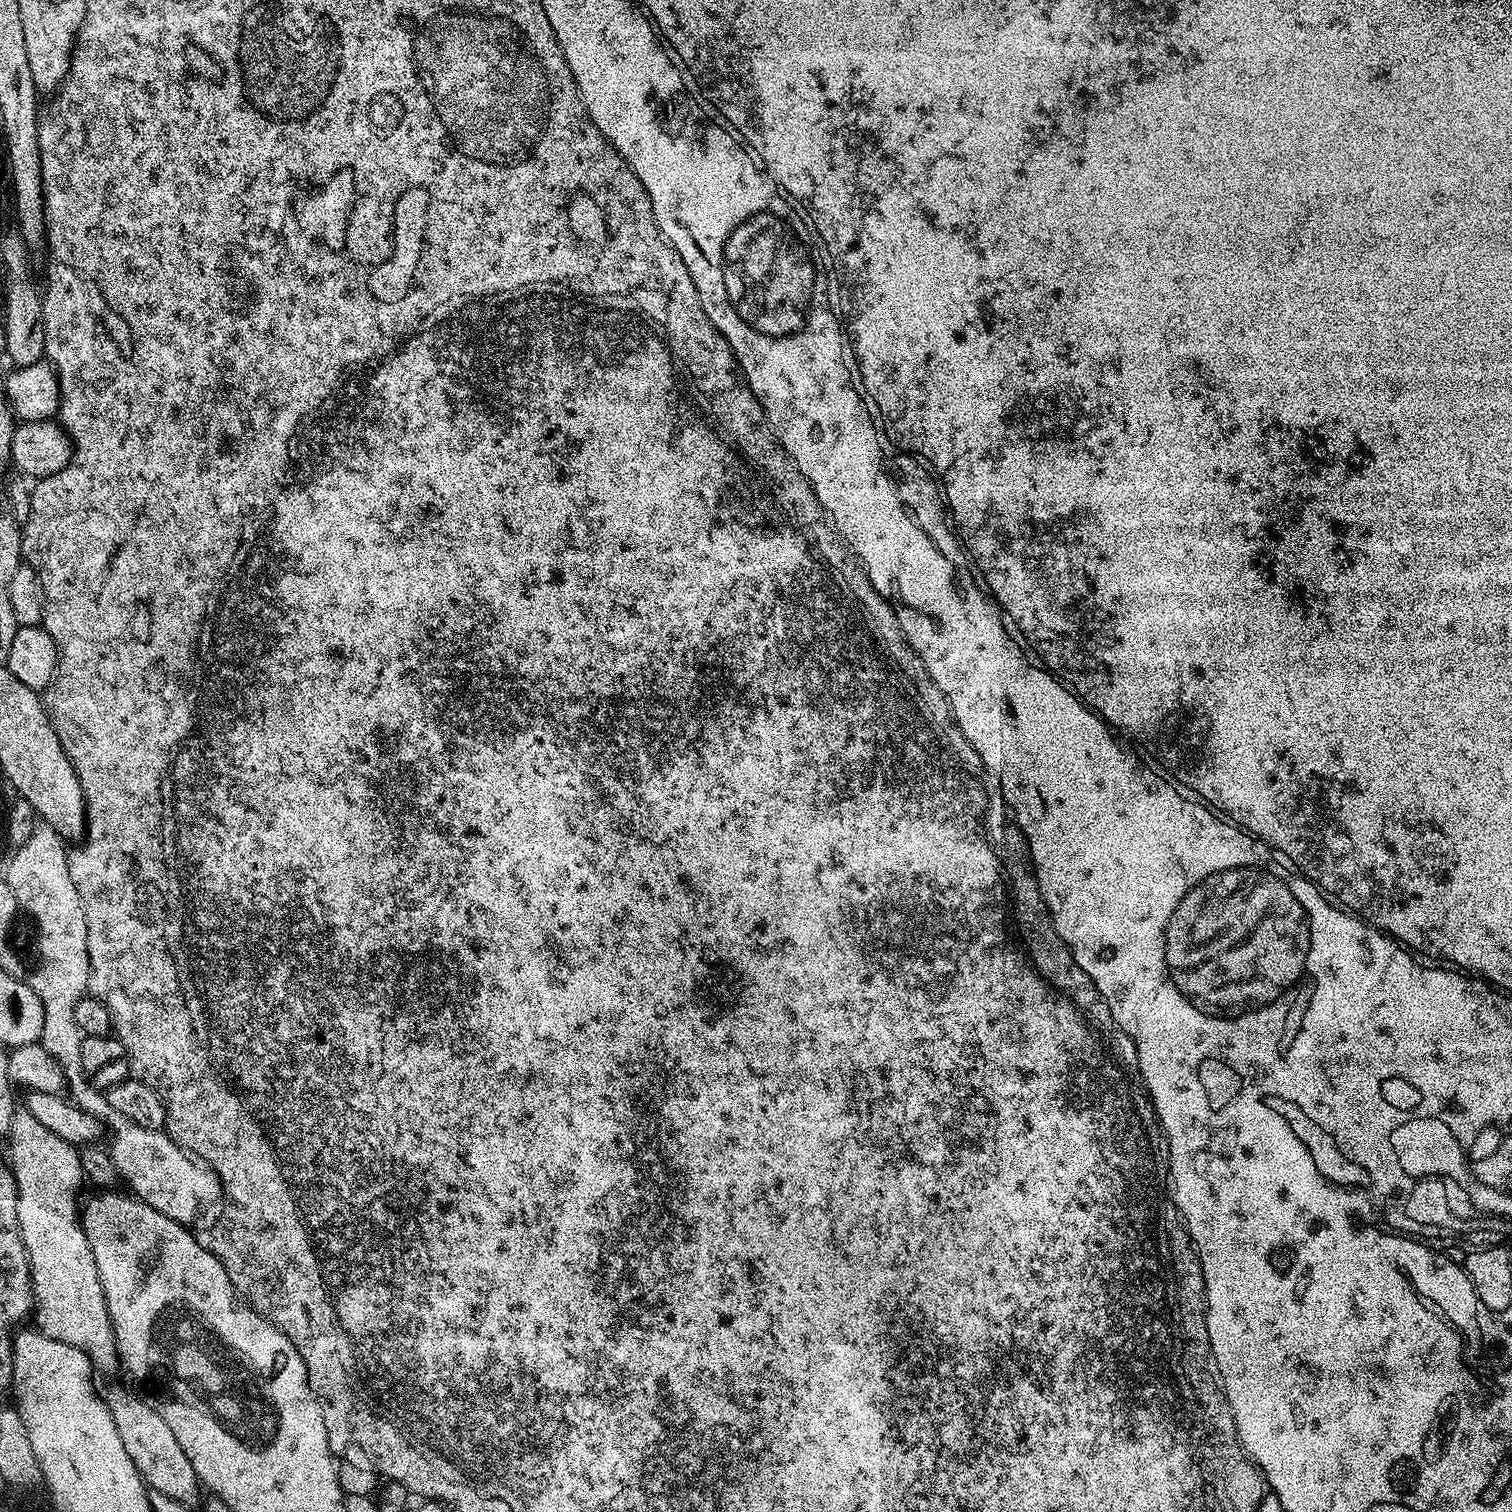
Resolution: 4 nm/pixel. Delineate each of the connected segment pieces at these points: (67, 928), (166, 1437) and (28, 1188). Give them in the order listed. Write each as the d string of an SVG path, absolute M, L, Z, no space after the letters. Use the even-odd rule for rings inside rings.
M37 823L26 844L12 852L14 854L6 873L12 891L12 900L17 905L20 903L32 915L32 920L36 923L36 932L40 935L40 941L36 944L40 957L36 960L36 969L33 970L29 981L39 1001L42 1002L42 1034L38 1043L48 1051L50 1058L54 1058L54 1062L58 1062L64 1075L67 1095L72 1103L86 1114L99 1119L107 1131L108 1128L112 1131L112 1141L107 1141L106 1147L121 1181L132 1187L129 1188L131 1195L154 1206L158 1214L166 1214L166 1218L174 1218L180 1224L188 1226L195 1218L203 1196L221 1195L222 1185L215 1172L184 1149L179 1148L168 1136L167 1131L159 1128L143 1128L138 1126L138 1122L130 1122L130 1118L118 1114L118 1110L110 1106L107 1095L101 1089L95 1088L82 1072L82 1042L85 1036L78 1030L78 1022L74 1022L74 1006L78 1006L78 1002L88 992L90 954L86 950L86 914L82 910L82 898L78 898L78 886L74 886L74 878L70 878L69 849L64 848L64 844L66 844L65 837L60 836L49 824Z
M112 1384L108 1393L103 1393L102 1399L110 1410L110 1418L114 1418L118 1438L122 1438L122 1446L126 1446L126 1454L130 1454L130 1462L134 1462L136 1473L144 1479L152 1492L166 1494L166 1498L174 1498L174 1502L189 1506L195 1506L196 1503L199 1505L202 1500L202 1485L190 1458L186 1458L182 1446L178 1446L174 1430L166 1426L162 1414L158 1414L158 1410L154 1410L154 1406L150 1406L143 1395L137 1394L131 1387L128 1388Z
M26 1110L17 1111L6 1137L8 1143L7 1163L16 1180L18 1194L18 1222L22 1242L28 1251L28 1265L32 1275L32 1298L34 1301L35 1327L58 1342L66 1342L82 1348L97 1369L112 1372L121 1367L120 1355L116 1353L116 1335L110 1322L106 1298L102 1294L102 1282L98 1278L98 1266L94 1266L94 1254L90 1254L90 1242L84 1233L82 1204L76 1201L76 1191L85 1187L84 1171L77 1145L50 1134L38 1118Z

